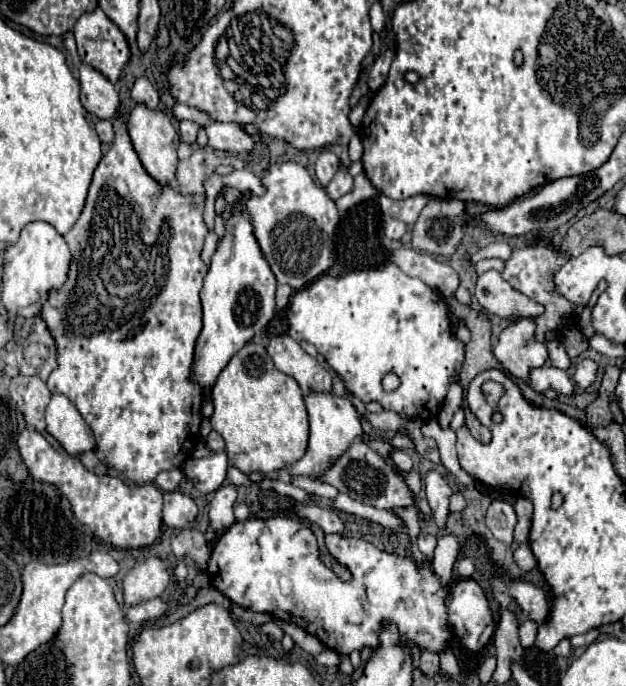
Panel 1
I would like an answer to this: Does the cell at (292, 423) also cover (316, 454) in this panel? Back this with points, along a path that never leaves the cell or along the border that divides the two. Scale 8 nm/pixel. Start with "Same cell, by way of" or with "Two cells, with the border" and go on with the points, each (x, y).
Two cells, with the border (248, 475), (256, 472), (271, 474), (284, 468), (292, 467), (304, 456), (310, 443), (309, 416), (304, 402), (305, 397)

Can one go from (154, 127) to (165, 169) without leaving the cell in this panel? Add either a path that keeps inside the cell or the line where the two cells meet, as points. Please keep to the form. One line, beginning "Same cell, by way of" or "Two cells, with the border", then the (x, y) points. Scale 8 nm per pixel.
Same cell, by way of (156, 148)

